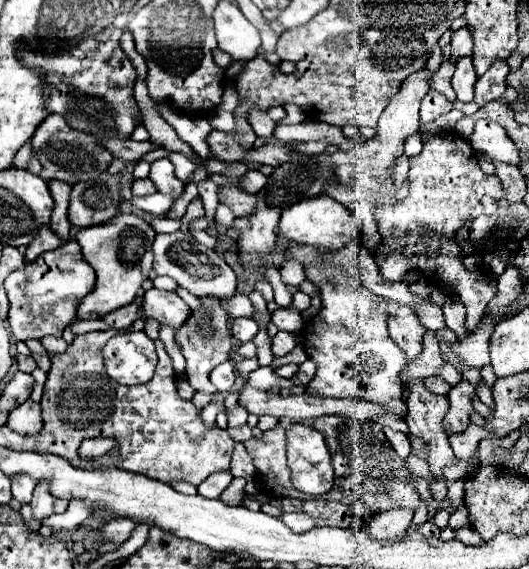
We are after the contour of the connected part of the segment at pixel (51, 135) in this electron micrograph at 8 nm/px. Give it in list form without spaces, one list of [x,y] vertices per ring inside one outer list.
[[[50,114],[44,118],[44,122],[36,128],[36,132],[30,140],[30,146],[42,164],[40,176],[46,182],[48,180],[66,180],[68,184],[88,182],[94,176],[98,176],[98,172],[104,172],[108,168],[108,164],[112,162],[112,154],[106,148],[102,148],[94,140],[92,134],[70,128],[66,124],[66,120],[58,114]]]

